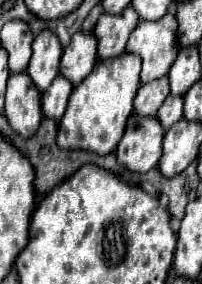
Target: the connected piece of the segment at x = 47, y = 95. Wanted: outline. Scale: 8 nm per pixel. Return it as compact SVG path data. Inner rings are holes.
M56 75L52 85L44 91L44 97L42 97L42 113L50 119L56 119L60 121L64 111L66 111L66 105L68 105L68 99L70 99L70 93L72 93L72 83L64 77L64 75Z

